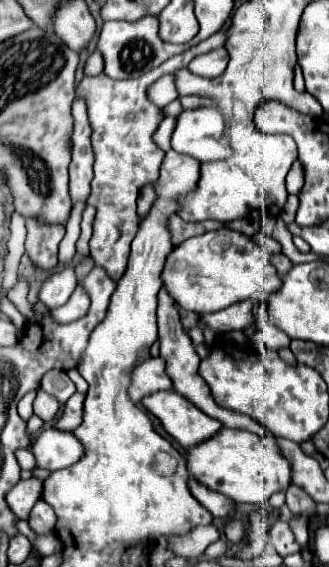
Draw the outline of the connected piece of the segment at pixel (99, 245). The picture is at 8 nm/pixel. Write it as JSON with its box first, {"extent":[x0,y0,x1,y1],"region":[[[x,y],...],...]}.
{"extent":[76,30,227,282],"region":[[[219,30],[207,40],[199,42],[197,46],[189,48],[187,52],[179,56],[173,56],[171,60],[163,62],[159,68],[139,78],[113,80],[101,73],[97,76],[85,76],[76,86],[76,97],[85,100],[89,122],[93,126],[95,178],[91,182],[91,194],[87,202],[97,208],[97,218],[93,226],[93,238],[89,242],[91,258],[95,260],[95,264],[107,270],[113,282],[117,282],[127,268],[129,246],[137,234],[137,226],[141,220],[135,212],[139,190],[145,184],[151,184],[157,180],[159,166],[165,156],[165,152],[153,142],[153,134],[159,122],[163,120],[163,108],[157,108],[155,104],[147,100],[147,88],[163,74],[173,74],[175,70],[185,68],[195,56],[221,48],[225,40],[227,40],[227,30]]]}

